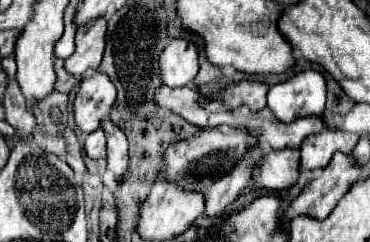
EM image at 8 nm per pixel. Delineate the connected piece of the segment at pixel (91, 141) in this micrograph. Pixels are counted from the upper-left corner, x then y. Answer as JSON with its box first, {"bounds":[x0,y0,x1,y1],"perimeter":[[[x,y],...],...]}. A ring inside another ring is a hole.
{"bounds":[85,130,105,158],"perimeter":[[[95,130],[85,138],[85,154],[89,158],[99,158],[105,150],[105,134],[103,130]]]}

